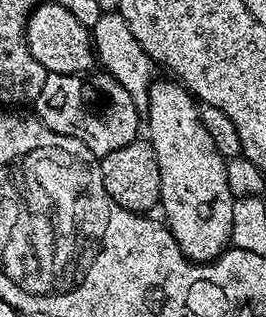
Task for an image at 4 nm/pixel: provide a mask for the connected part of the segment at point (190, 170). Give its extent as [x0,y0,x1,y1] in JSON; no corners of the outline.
[147,78,235,263]

